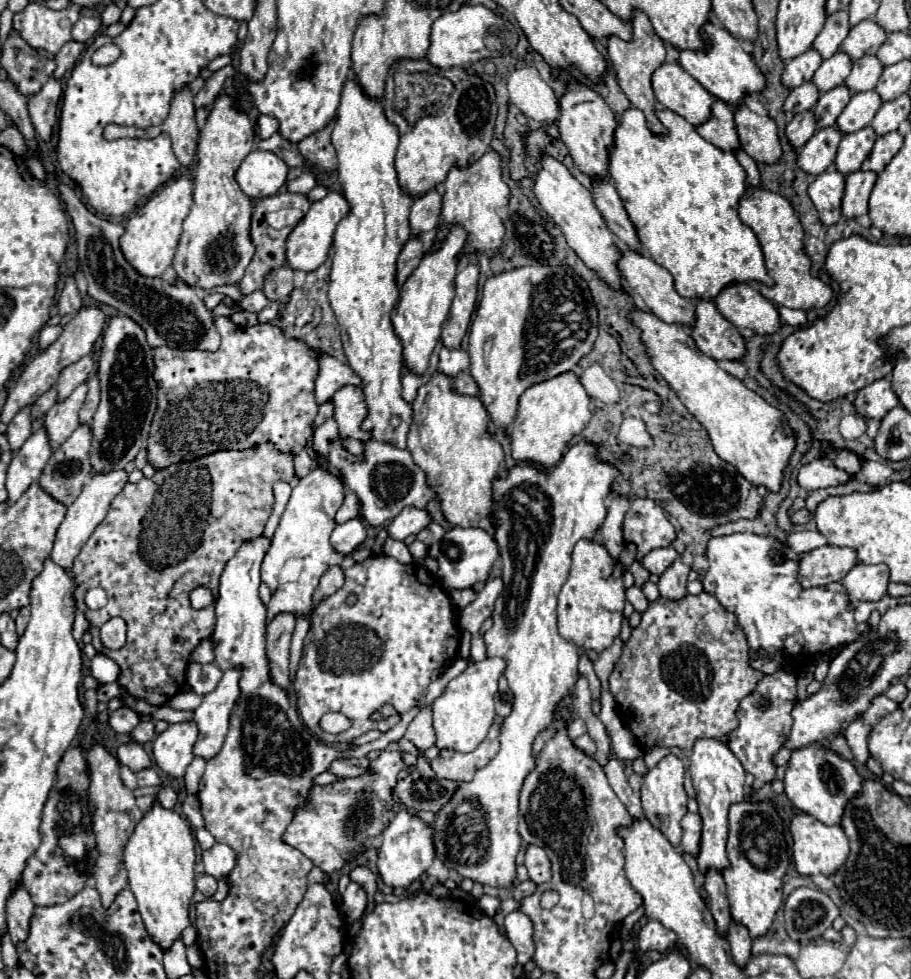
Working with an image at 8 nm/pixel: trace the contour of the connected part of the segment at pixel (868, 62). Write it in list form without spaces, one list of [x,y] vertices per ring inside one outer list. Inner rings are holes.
[[[863,56],[853,62],[853,70],[845,80],[845,86],[851,92],[867,92],[873,90],[879,76],[883,72],[883,66],[875,56]]]

